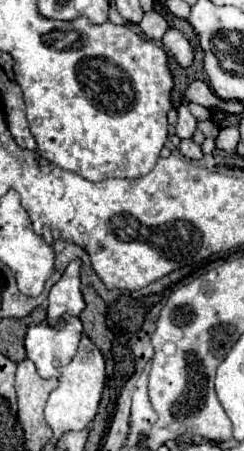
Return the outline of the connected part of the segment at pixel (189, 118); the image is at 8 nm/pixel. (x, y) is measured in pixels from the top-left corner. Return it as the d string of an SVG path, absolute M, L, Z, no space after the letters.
M185 103L177 109L177 113L179 113L179 121L177 121L177 135L179 135L181 139L191 139L191 137L193 137L193 133L195 133L195 129L197 129L197 119L191 115L191 111L187 109L187 105L185 105Z

